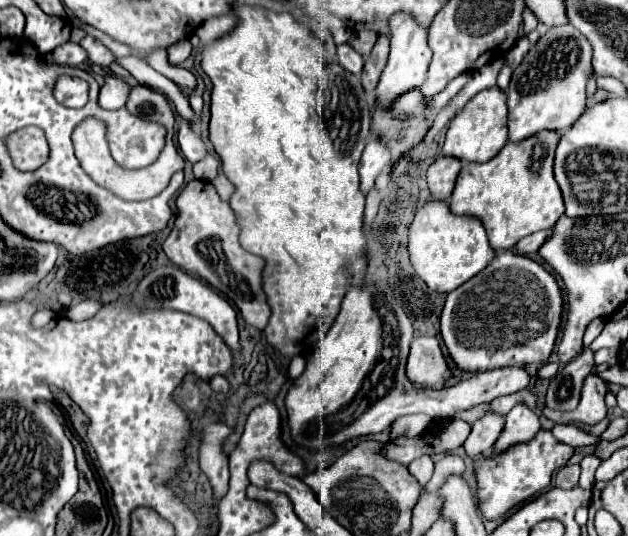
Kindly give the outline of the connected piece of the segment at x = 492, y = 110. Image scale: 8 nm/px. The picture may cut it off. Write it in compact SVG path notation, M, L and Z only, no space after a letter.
M495 86L473 96L451 120L447 138L443 144L443 154L459 160L467 160L467 162L487 162L505 146L505 142L507 142L505 92L499 92L499 88Z

